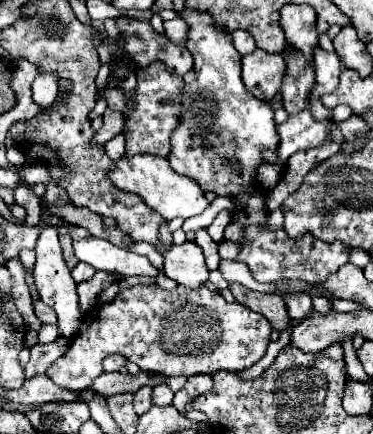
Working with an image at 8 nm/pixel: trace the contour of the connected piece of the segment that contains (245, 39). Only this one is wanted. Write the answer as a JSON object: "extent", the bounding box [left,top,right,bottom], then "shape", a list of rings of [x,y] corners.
{"extent":[233,31,257,55],"shape":[[[233,31],[233,43],[241,55],[247,55],[257,47],[253,35],[249,35],[247,31]]]}

